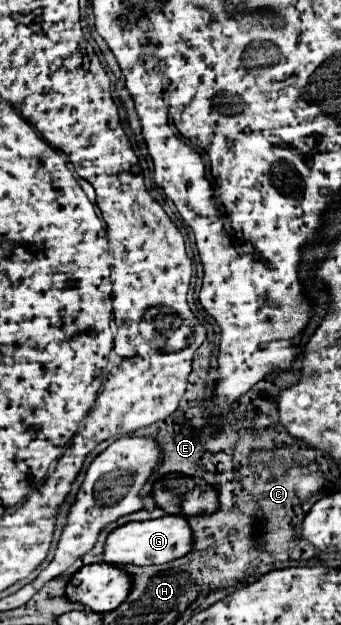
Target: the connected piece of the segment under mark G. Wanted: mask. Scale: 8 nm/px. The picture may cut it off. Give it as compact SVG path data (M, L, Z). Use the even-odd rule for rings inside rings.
M161 516L157 520L145 522L127 522L115 528L107 540L103 550L103 562L113 566L137 564L137 566L151 566L151 564L165 564L175 558L185 556L191 550L191 530L185 516Z

